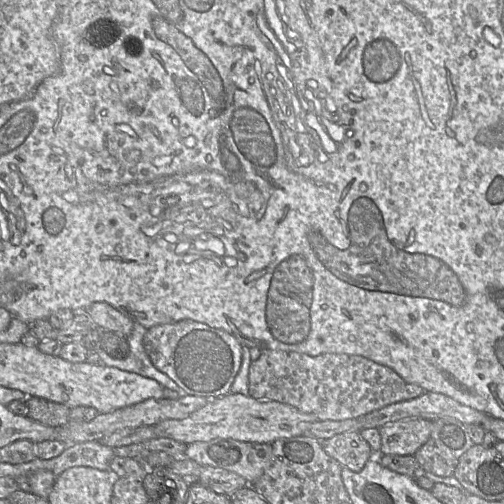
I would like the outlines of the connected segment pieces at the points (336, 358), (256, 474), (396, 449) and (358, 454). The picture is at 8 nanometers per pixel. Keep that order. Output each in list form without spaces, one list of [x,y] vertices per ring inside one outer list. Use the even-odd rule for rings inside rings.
[[[261,349],[260,357],[250,364],[248,378],[249,396],[289,404],[301,412],[316,415],[319,420],[358,418],[425,392],[419,385],[405,381],[390,367],[349,354],[309,356],[293,351]]]
[[[216,438],[187,444],[185,456],[201,466],[235,472],[253,485],[271,463],[272,445]]]
[[[422,418],[402,419],[379,428],[382,454],[414,455],[429,439],[432,421]]]
[[[355,431],[343,432],[320,441],[323,450],[354,472],[361,471],[372,455],[369,443]]]

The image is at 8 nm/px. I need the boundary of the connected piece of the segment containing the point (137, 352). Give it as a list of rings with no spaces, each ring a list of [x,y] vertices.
[[[134,321],[132,333],[126,337],[129,344],[129,354],[127,357],[118,359],[111,357],[102,347],[99,347],[97,353],[102,363],[106,366],[116,367],[120,370],[133,372],[141,376],[151,378],[160,383],[163,387],[169,388],[183,396],[186,393],[166,374],[159,371],[151,362],[144,346],[143,338],[147,329],[137,321]]]

